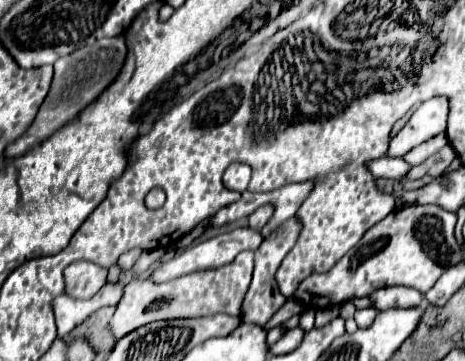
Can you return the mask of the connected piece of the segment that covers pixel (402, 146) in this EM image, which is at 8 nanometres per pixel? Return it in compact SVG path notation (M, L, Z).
M435 96L424 101L410 117L410 121L390 139L386 157L402 157L422 141L444 133L448 117L446 97Z

